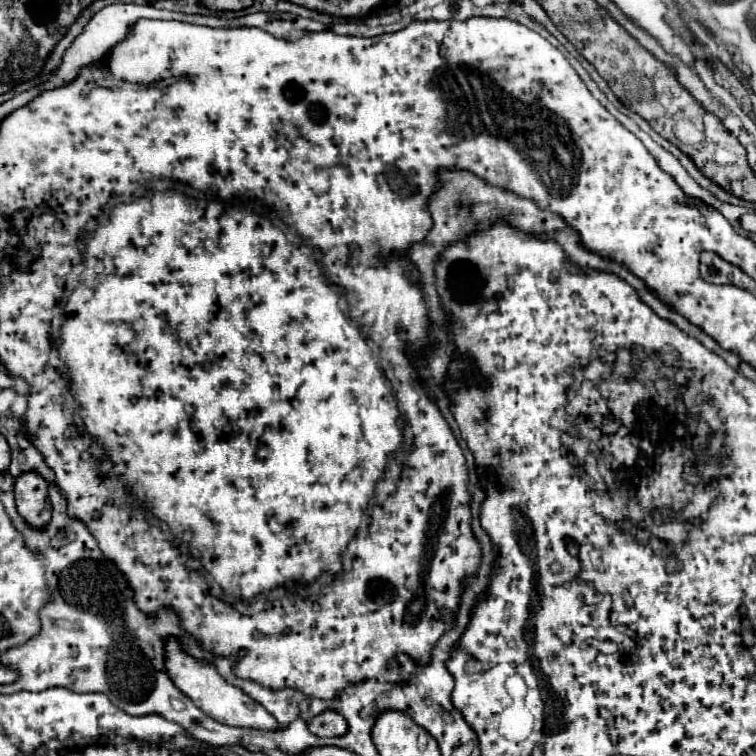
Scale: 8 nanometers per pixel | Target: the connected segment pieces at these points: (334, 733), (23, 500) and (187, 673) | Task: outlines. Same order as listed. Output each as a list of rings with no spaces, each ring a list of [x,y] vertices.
[[[322,711],[308,721],[308,729],[318,737],[340,737],[348,731],[346,719],[336,711]]]
[[[22,473],[16,481],[16,507],[18,513],[34,527],[44,527],[50,521],[52,505],[48,501],[48,481],[38,473]]]
[[[168,637],[164,645],[166,653],[166,673],[172,679],[172,683],[198,707],[202,709],[208,717],[212,717],[218,723],[232,725],[232,727],[248,727],[248,729],[276,729],[278,723],[276,719],[252,697],[242,693],[238,687],[230,685],[214,665],[210,665],[204,659],[196,659],[188,655],[180,641],[176,637]]]

